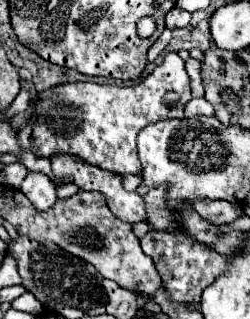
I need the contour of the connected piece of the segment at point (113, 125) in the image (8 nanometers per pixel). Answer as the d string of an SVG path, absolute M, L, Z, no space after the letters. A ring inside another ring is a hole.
M168 53L164 61L138 85L132 87L118 87L118 85L98 85L98 83L62 83L52 89L46 89L32 99L32 113L30 117L34 119L34 145L30 147L36 157L50 157L54 153L68 153L74 155L82 161L88 161L90 165L96 165L100 169L118 173L118 175L140 175L142 165L138 161L138 151L136 151L136 133L150 123L156 123L160 119L184 119L184 103L190 101L190 79L184 69L184 61L176 53ZM174 91L180 95L178 105L174 107L164 107L162 105L162 95Z

